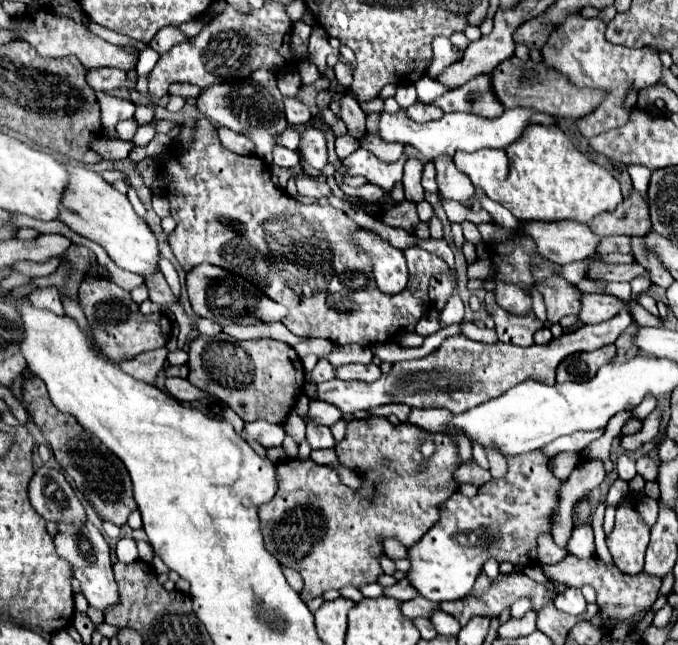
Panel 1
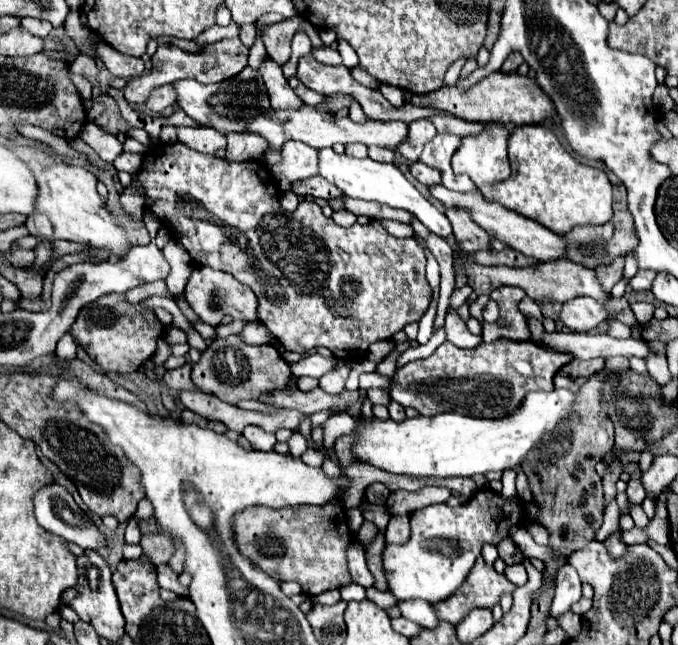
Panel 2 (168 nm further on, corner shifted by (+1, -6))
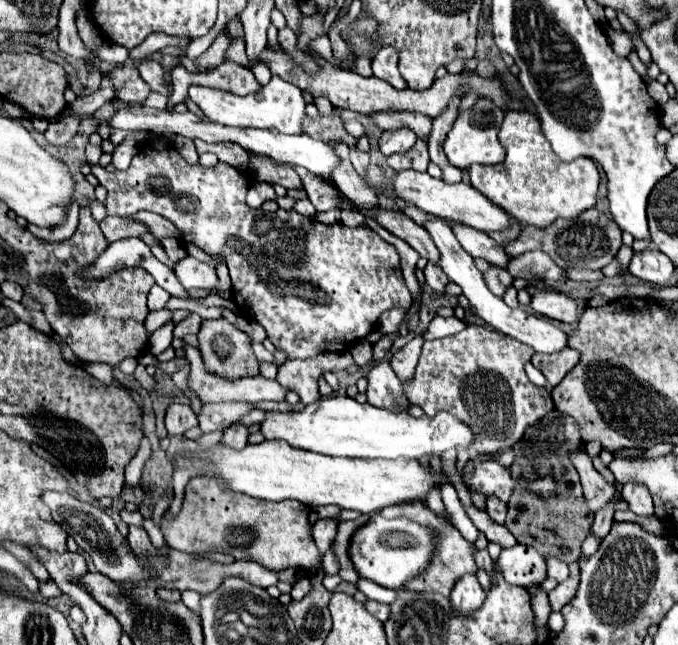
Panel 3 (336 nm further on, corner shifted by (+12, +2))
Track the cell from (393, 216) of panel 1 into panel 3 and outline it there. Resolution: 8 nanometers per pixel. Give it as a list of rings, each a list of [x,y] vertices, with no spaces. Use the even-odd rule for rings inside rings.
[[[156,138],[150,146],[142,148],[132,158],[128,170],[108,172],[92,164],[92,174],[108,190],[104,202],[108,214],[132,216],[140,210],[160,214],[176,224],[184,234],[184,242],[194,242],[208,254],[222,254],[232,278],[232,300],[240,314],[256,320],[266,330],[270,342],[288,354],[288,360],[314,358],[324,352],[348,352],[356,340],[374,330],[384,310],[396,306],[408,310],[412,304],[396,248],[384,242],[374,230],[348,228],[344,224],[324,226],[294,210],[278,210],[274,214],[266,214],[262,208],[252,210],[244,202],[250,180],[248,172],[238,172],[224,162],[218,162],[214,168],[184,164],[166,138]]]

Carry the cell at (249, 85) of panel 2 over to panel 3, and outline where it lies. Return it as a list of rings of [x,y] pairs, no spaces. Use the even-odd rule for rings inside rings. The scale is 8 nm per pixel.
[[[146,58],[146,60],[142,60],[142,62],[138,64],[138,72],[140,72],[142,80],[144,80],[154,92],[160,92],[160,94],[164,94],[164,96],[170,96],[170,94],[172,94],[170,88],[166,86],[166,82],[164,82],[164,68],[162,68],[158,62]]]

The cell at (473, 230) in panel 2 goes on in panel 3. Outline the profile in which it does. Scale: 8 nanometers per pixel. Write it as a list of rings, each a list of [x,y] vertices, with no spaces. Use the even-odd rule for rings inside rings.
[[[456,222],[452,226],[454,236],[458,238],[458,242],[462,244],[462,248],[474,256],[474,258],[482,258],[494,266],[500,268],[508,268],[512,256],[508,256],[508,252],[504,250],[504,246],[500,246],[498,242],[494,242],[486,232],[480,232],[472,226],[464,226],[460,222]]]

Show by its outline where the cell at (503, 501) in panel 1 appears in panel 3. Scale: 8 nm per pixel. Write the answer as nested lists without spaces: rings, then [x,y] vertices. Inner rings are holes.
[[[376,514],[370,516],[366,524],[356,528],[356,532],[350,538],[348,556],[362,578],[368,578],[384,588],[400,590],[402,584],[406,584],[412,576],[418,576],[422,568],[428,566],[434,548],[434,538],[436,536],[428,528],[412,520],[404,520],[404,518],[386,520],[380,514]]]

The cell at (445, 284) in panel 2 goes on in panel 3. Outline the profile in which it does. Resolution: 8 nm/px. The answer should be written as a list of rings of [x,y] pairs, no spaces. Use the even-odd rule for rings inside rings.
[[[416,336],[414,340],[410,340],[406,346],[402,346],[400,350],[396,350],[392,354],[392,358],[390,358],[392,370],[396,372],[396,376],[402,382],[408,382],[408,380],[414,378],[414,370],[416,370],[416,364],[418,364],[422,344],[424,344],[422,336]]]

